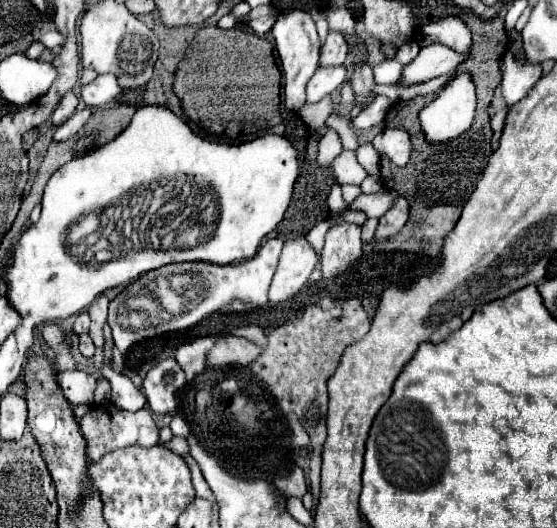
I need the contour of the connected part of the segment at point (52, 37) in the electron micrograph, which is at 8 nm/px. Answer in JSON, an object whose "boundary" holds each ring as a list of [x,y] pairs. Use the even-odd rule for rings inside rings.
{"boundary":[[[51,31],[42,37],[40,42],[43,43],[47,49],[53,49],[58,46],[61,47],[65,39],[58,31]]]}

